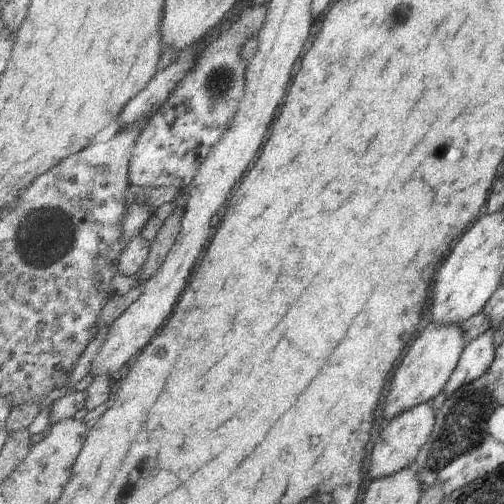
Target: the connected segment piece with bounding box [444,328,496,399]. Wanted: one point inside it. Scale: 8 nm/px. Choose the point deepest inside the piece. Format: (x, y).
(478, 356)

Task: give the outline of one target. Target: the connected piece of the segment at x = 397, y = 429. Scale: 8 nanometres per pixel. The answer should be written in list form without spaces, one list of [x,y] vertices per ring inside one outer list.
[[[431,403],[421,404],[402,415],[388,421],[388,425],[379,432],[372,446],[369,460],[368,482],[372,479],[395,476],[406,468],[412,468],[423,447],[431,440],[436,422],[437,411]]]

